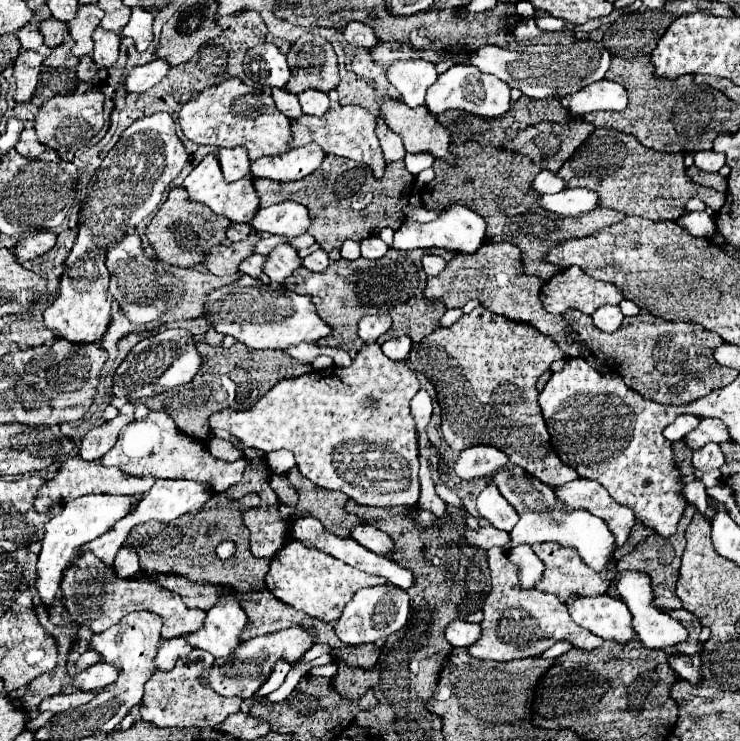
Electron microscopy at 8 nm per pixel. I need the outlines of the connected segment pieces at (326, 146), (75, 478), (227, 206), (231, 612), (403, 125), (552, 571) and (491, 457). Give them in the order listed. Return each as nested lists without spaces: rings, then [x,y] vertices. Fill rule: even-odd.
[[[340,105],[330,109],[324,117],[310,117],[310,115],[302,115],[300,119],[292,121],[292,137],[294,143],[290,147],[296,145],[306,145],[306,143],[318,143],[324,153],[332,153],[332,155],[340,155],[340,157],[348,157],[352,161],[358,163],[366,163],[372,167],[372,173],[376,177],[382,177],[386,161],[382,155],[379,141],[376,139],[375,129],[377,116],[370,113],[368,109],[362,109],[358,105]]]
[[[80,457],[68,459],[58,475],[50,481],[46,481],[46,485],[40,487],[38,491],[38,503],[34,503],[34,507],[38,507],[38,511],[48,511],[50,501],[52,499],[62,499],[62,503],[68,503],[74,497],[80,495],[88,495],[88,493],[108,493],[108,495],[134,495],[134,493],[146,493],[150,491],[150,487],[154,485],[154,477],[132,477],[132,475],[122,475],[122,471],[118,471],[116,467],[104,467],[98,461],[84,461]]]
[[[214,153],[206,155],[198,167],[184,179],[184,187],[188,187],[188,195],[192,201],[208,205],[216,215],[228,217],[232,223],[250,223],[250,219],[258,211],[258,195],[254,191],[252,179],[240,179],[234,183],[226,183],[220,171],[218,157]]]
[[[234,589],[220,593],[216,605],[208,611],[204,627],[190,633],[190,643],[212,653],[216,659],[228,659],[234,655],[236,647],[242,645],[240,635],[248,625],[248,615],[234,593]]]
[[[386,97],[382,99],[378,113],[386,125],[402,137],[408,153],[428,151],[436,159],[454,163],[454,155],[450,153],[450,135],[426,105],[412,109],[400,99]]]
[[[534,543],[534,553],[544,561],[544,575],[536,589],[546,593],[558,593],[562,601],[568,595],[602,595],[608,591],[610,581],[596,575],[570,547],[558,547],[554,543]]]
[[[472,445],[460,453],[460,459],[454,465],[454,471],[460,479],[492,477],[498,467],[508,463],[508,455],[490,445]]]

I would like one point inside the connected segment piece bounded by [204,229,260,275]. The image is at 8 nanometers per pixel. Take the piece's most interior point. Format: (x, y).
(221, 260)

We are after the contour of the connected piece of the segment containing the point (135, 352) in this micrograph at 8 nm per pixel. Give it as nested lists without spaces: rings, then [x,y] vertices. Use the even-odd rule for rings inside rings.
[[[168,329],[156,333],[134,345],[128,357],[120,363],[114,373],[112,393],[114,397],[126,397],[130,401],[140,397],[154,397],[162,391],[190,383],[192,377],[202,369],[202,363],[204,359],[196,349],[196,339],[188,329]]]

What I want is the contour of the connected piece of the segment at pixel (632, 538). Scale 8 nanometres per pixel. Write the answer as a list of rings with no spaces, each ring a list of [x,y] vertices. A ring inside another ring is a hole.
[[[636,521],[636,523],[634,523],[634,527],[630,529],[630,535],[628,535],[626,543],[616,551],[616,559],[620,559],[622,555],[630,553],[630,551],[634,549],[634,545],[638,545],[640,541],[644,541],[648,535],[650,535],[650,529],[648,529],[646,525],[642,525],[640,521]]]

